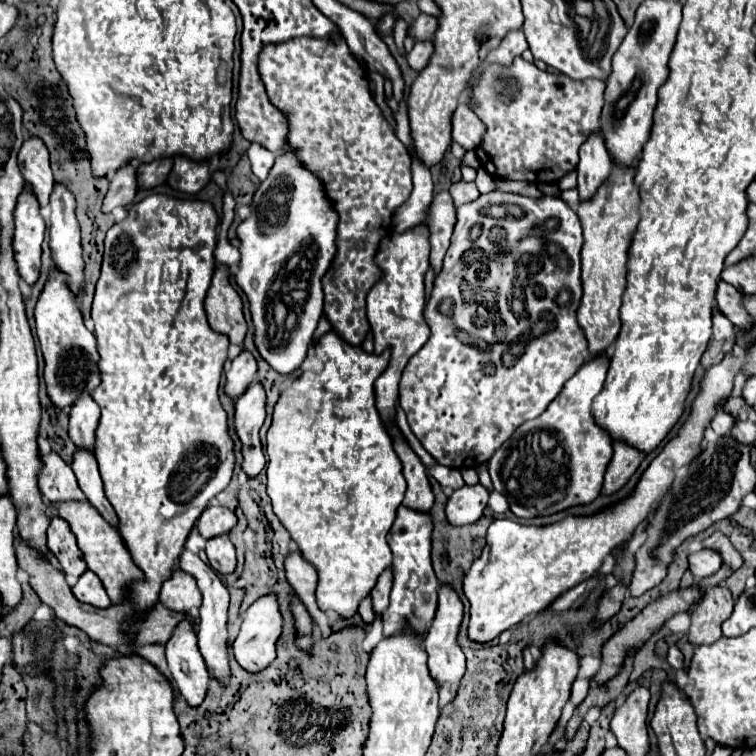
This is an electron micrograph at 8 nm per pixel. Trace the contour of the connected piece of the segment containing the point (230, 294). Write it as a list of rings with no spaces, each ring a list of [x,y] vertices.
[[[217,265],[211,287],[205,299],[205,311],[211,329],[225,333],[231,343],[241,345],[247,333],[247,321],[243,315],[243,299],[229,281],[229,267]]]

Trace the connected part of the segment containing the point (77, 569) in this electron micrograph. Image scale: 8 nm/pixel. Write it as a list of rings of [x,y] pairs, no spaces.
[[[59,515],[51,519],[51,525],[47,529],[47,545],[55,553],[61,569],[67,575],[79,577],[85,573],[87,565],[83,561],[83,551],[77,547],[77,539],[69,529],[67,521],[63,521]]]

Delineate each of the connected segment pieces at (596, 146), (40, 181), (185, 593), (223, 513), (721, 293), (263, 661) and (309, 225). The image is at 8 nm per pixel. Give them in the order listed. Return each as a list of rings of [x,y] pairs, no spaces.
[[[597,129],[591,133],[591,137],[585,139],[585,143],[579,149],[579,197],[585,201],[595,189],[607,179],[607,173],[611,169],[611,155],[607,151],[607,145],[603,141],[603,133]]]
[[[31,135],[23,141],[19,151],[19,167],[25,181],[31,185],[31,189],[35,189],[39,203],[45,207],[53,189],[53,173],[49,165],[49,151],[39,137]]]
[[[173,571],[171,579],[167,579],[161,587],[159,601],[177,613],[189,613],[199,609],[201,605],[201,593],[199,587],[195,585],[193,577],[187,577],[187,573]]]
[[[207,507],[199,517],[199,533],[205,539],[229,533],[237,525],[237,517],[227,507]]]
[[[719,281],[715,299],[717,299],[719,311],[721,311],[733,325],[743,327],[743,329],[751,327],[753,319],[751,319],[751,315],[749,315],[749,313],[745,311],[745,307],[743,307],[743,295],[741,295],[733,285],[729,285],[729,283],[725,283],[725,281]]]
[[[275,593],[263,595],[259,597],[245,613],[243,613],[243,625],[241,631],[237,635],[237,639],[233,641],[233,653],[235,659],[239,661],[239,665],[247,671],[261,671],[265,669],[273,659],[275,659],[275,649],[277,649],[277,641],[281,637],[283,631],[283,615],[279,611],[279,601]]]
[[[285,149],[275,159],[275,165],[271,167],[267,179],[255,191],[251,215],[237,227],[237,237],[241,239],[241,265],[235,281],[247,293],[247,299],[251,303],[255,343],[259,353],[275,371],[283,375],[301,367],[317,321],[323,313],[321,277],[327,273],[327,267],[331,267],[331,261],[337,253],[337,225],[339,215],[333,209],[333,203],[327,197],[319,175],[299,159],[297,149]]]

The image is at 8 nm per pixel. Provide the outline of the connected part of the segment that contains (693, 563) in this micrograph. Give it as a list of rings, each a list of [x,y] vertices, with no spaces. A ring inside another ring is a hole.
[[[701,549],[699,553],[689,555],[689,571],[693,573],[695,579],[711,577],[713,573],[719,571],[719,567],[721,567],[721,557],[713,549]]]

